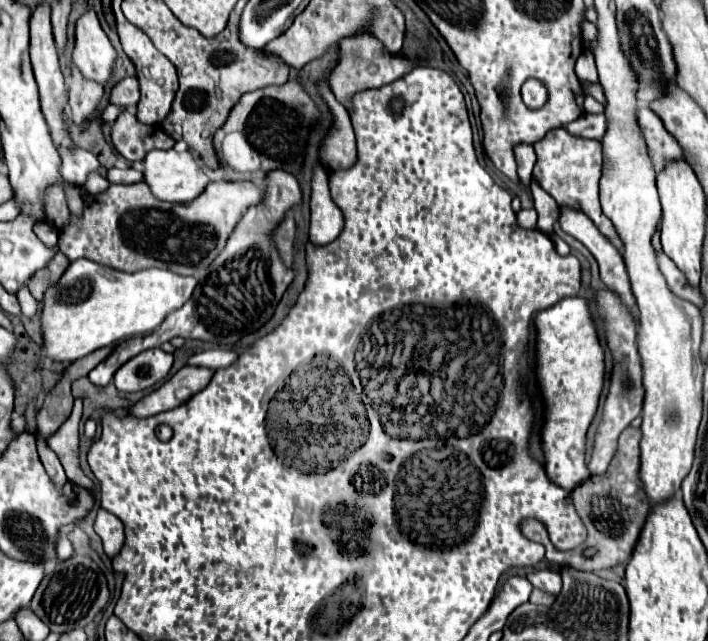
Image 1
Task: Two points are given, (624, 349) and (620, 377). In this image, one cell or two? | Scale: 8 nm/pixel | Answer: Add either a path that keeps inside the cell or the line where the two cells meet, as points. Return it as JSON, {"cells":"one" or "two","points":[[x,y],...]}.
{"cells":"one","points":[[623,361]]}

